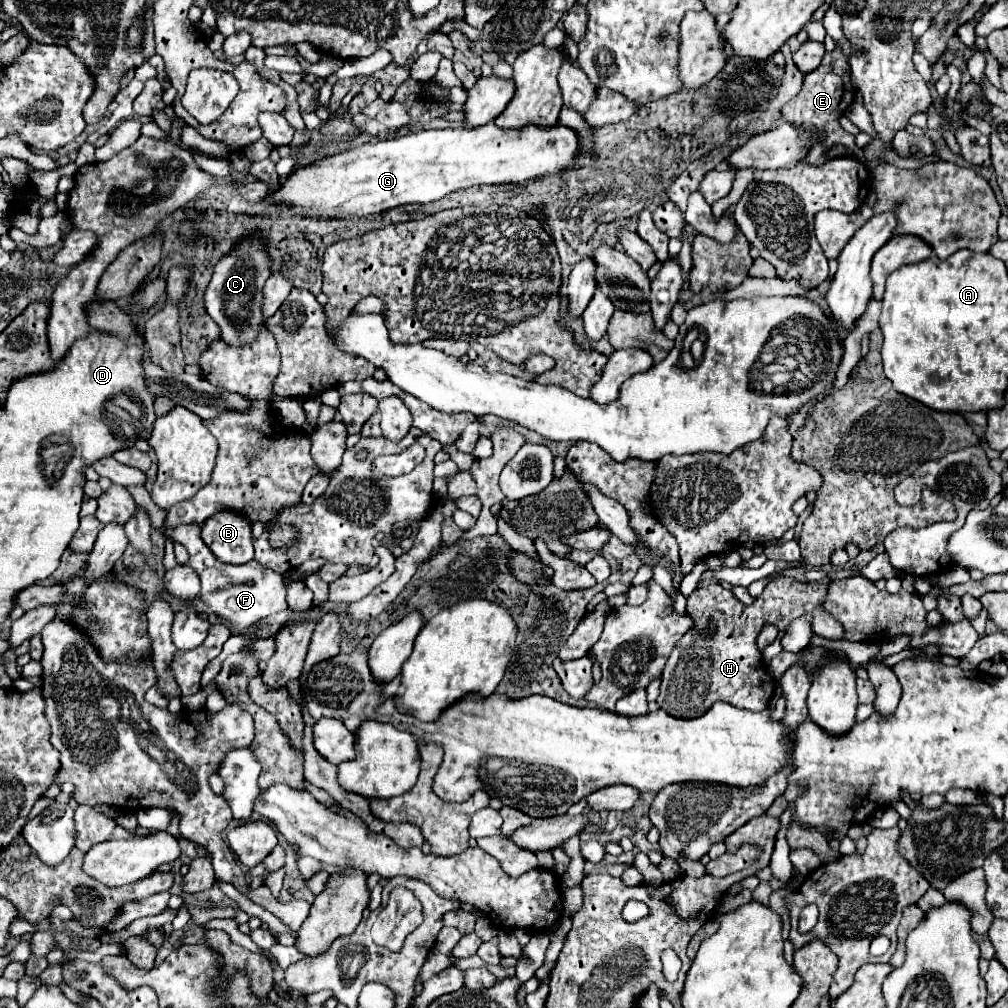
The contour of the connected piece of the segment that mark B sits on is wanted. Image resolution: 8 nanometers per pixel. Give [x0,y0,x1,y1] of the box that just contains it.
[202,509,254,565]

